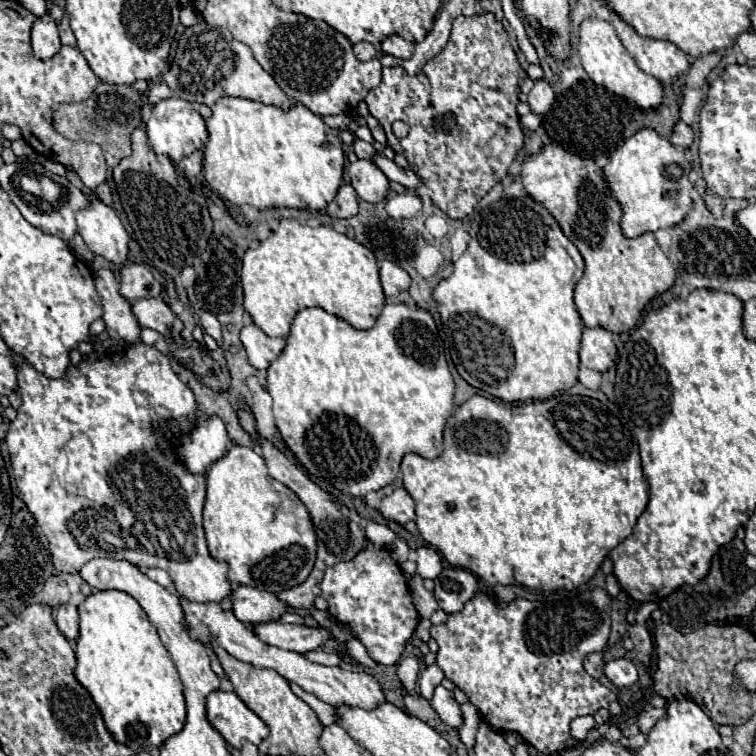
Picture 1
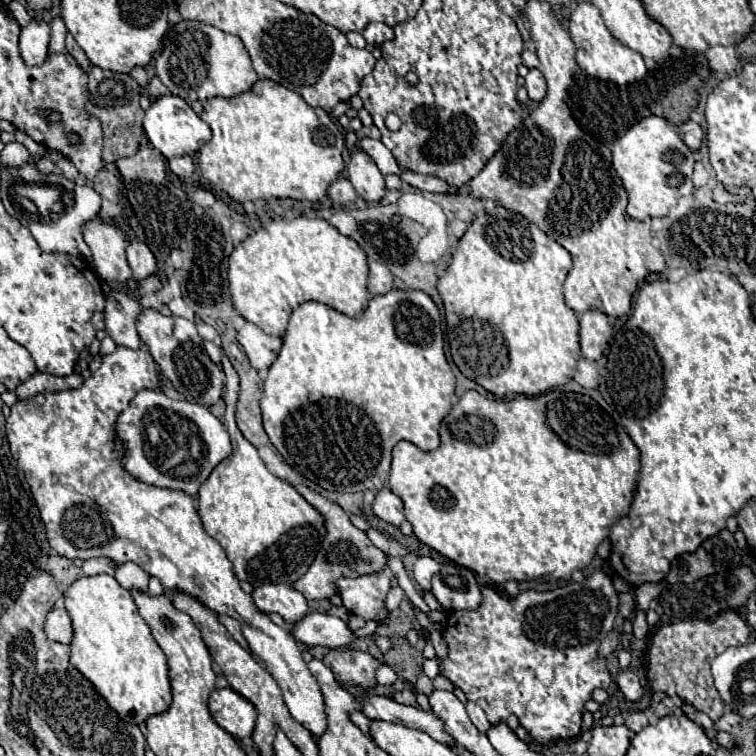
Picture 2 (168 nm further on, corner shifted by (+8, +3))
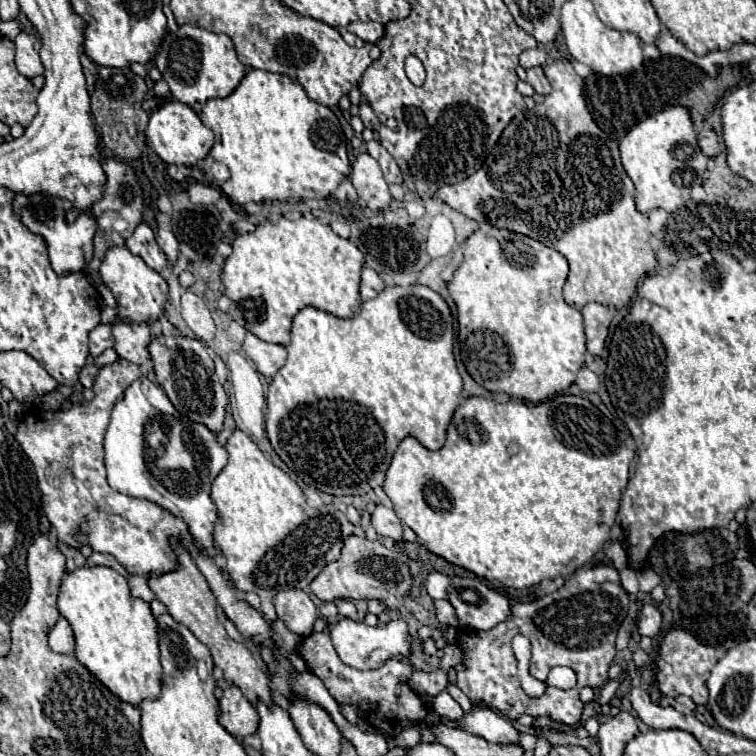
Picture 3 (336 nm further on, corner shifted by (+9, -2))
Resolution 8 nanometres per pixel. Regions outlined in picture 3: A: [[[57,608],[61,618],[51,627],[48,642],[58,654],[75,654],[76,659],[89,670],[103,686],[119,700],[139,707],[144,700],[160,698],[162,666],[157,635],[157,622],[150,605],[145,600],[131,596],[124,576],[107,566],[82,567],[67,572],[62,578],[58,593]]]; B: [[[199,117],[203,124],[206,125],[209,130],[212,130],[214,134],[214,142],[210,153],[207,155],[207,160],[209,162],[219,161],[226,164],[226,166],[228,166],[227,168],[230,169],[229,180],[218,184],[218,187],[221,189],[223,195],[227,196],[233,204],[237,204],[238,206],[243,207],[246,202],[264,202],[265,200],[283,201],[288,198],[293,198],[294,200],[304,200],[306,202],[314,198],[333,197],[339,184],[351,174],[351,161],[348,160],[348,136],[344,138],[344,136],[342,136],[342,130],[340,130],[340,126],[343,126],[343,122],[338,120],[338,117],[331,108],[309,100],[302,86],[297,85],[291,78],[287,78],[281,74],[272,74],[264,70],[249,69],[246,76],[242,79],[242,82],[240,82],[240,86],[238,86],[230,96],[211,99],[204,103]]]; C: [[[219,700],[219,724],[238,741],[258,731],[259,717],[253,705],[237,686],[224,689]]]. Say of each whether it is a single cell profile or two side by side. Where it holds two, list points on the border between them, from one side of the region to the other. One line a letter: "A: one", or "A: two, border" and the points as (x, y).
A: two, border (61, 617), (67, 621), (73, 632), (75, 653)
B: one
C: one

